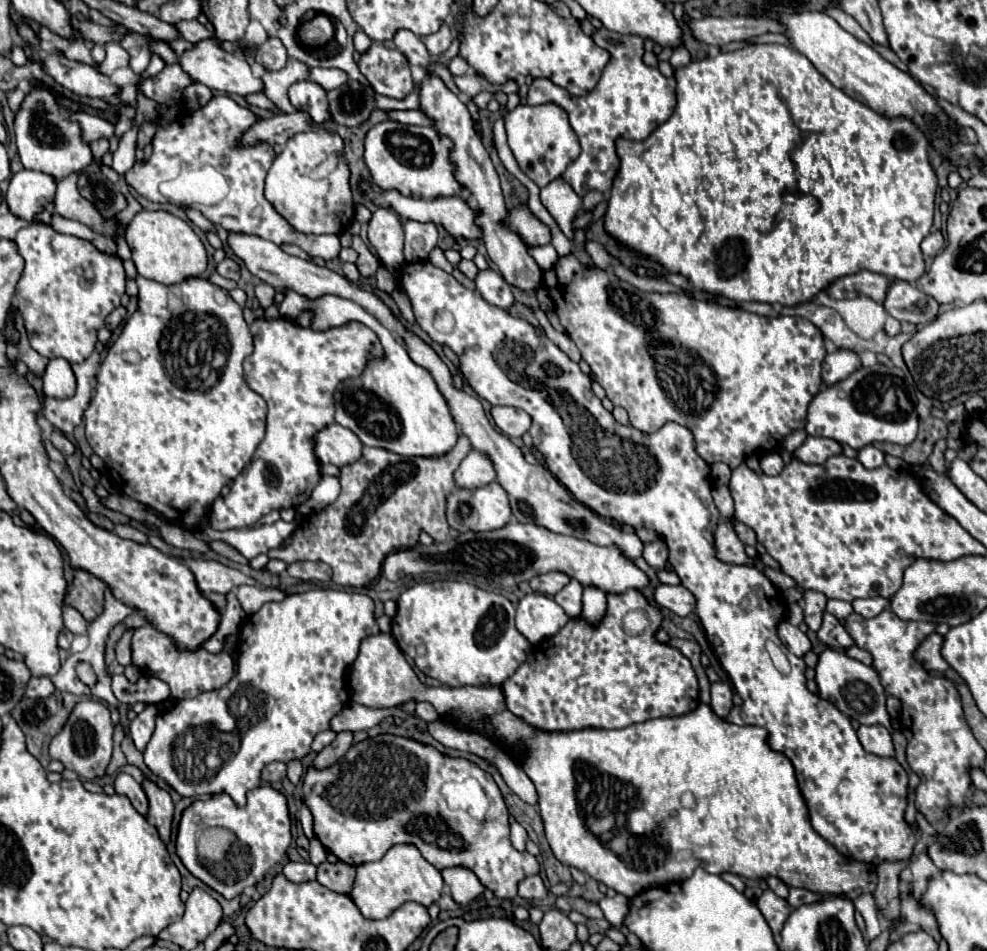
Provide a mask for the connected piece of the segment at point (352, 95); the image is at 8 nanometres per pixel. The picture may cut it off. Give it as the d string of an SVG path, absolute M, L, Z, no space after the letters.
M347 81L345 85L329 91L329 107L333 115L333 123L341 125L361 125L371 111L375 111L375 91L371 87L363 87L355 81Z

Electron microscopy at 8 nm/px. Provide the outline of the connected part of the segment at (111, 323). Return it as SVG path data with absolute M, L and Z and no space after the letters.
M119 305L119 307L107 317L107 329L109 329L109 331L115 331L115 329L123 323L125 317L127 317L127 307Z

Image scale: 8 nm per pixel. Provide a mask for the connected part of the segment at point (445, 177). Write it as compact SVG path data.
M395 121L377 123L365 137L365 165L371 171L373 183L379 187L395 187L403 195L437 199L453 197L463 191L463 185L455 179L455 163L451 161L453 141L439 135L433 127L401 125Z

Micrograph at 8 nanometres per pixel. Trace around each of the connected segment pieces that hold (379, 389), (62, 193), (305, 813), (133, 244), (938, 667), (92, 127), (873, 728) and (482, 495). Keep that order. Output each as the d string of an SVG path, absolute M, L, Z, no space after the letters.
M293 289L279 291L283 293L283 301L279 303L281 317L295 321L307 311L313 315L309 325L313 331L327 331L333 327L343 327L351 321L359 321L367 325L383 345L383 357L369 359L359 377L345 379L335 389L335 423L351 429L367 447L381 447L405 457L445 455L457 443L457 425L431 373L409 357L407 349L397 343L393 333L381 325L375 315L365 311L359 303L339 295L321 295L309 299Z
M71 173L59 181L53 215L61 215L65 219L75 219L79 223L85 223L87 227L91 227L91 223L99 223L99 215L95 215L95 207L91 207L91 203L87 203L79 195L77 173Z
M305 805L299 809L299 821L301 821L301 825L303 825L305 837L307 837L307 839L313 839L313 837L315 837L315 831L313 831L313 815L311 815L311 811L309 811Z
M139 211L125 227L125 241L133 253L133 263L145 279L163 285L175 285L207 269L207 253L195 231L179 217L167 211Z
M931 633L915 649L915 659L923 665L923 669L927 669L927 671L947 671L949 669L949 665L945 663L945 659L939 653L941 641L943 641L943 637L939 633Z
M69 113L67 117L71 123L79 123L81 129L81 139L91 145L93 141L99 139L111 139L115 135L115 125L111 125L109 121L97 117L97 115L89 115L89 113Z
M861 725L857 729L857 737L865 751L877 757L895 757L891 733L883 725Z
M489 483L485 487L477 487L477 489L455 489L449 497L447 497L447 507L445 507L445 515L447 515L447 523L451 529L459 531L459 533L467 533L467 531L493 531L499 529L503 525L509 523L511 519L511 507L509 507L509 495L507 491L497 483Z

